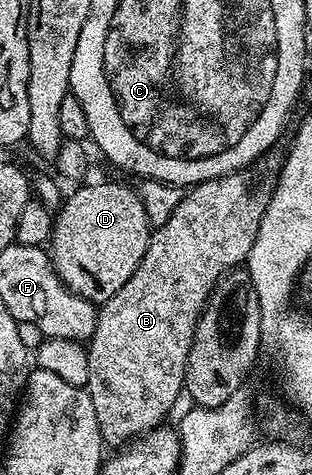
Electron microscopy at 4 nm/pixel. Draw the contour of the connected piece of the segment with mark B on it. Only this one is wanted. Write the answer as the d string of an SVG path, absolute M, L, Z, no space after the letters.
M245 171L228 173L192 186L182 196L171 219L150 232L147 251L139 267L135 267L135 275L98 308L95 331L87 342L87 388L95 403L101 439L106 446L128 446L130 441L158 428L164 422L161 420L172 411L177 396L182 396L197 320L217 282L249 258L251 243L255 243L255 235L259 235L266 198L253 190L247 174Z

